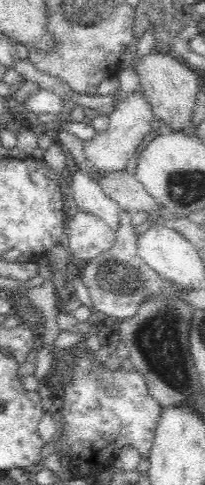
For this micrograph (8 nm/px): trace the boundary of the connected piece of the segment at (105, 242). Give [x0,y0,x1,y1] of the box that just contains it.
[64,210,118,264]

